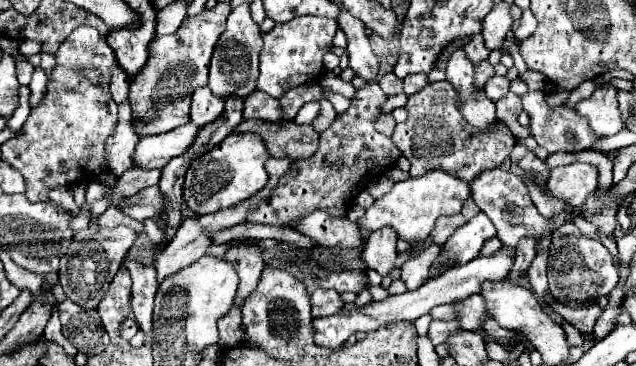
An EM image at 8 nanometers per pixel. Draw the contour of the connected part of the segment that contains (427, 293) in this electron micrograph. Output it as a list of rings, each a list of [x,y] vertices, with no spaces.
[[[501,248],[495,256],[479,256],[467,264],[461,264],[457,268],[447,270],[443,276],[427,280],[421,288],[413,290],[413,292],[403,292],[397,296],[387,296],[381,302],[371,302],[363,308],[353,308],[353,310],[341,310],[339,314],[333,316],[325,316],[325,318],[313,318],[313,340],[317,346],[323,348],[339,348],[345,344],[345,340],[349,340],[351,336],[359,334],[359,332],[375,332],[381,326],[393,324],[393,322],[415,322],[419,316],[427,314],[431,308],[439,306],[439,304],[451,304],[457,300],[463,300],[465,296],[477,294],[481,292],[481,284],[483,282],[497,282],[503,280],[511,266],[513,266],[513,250],[511,248]]]

